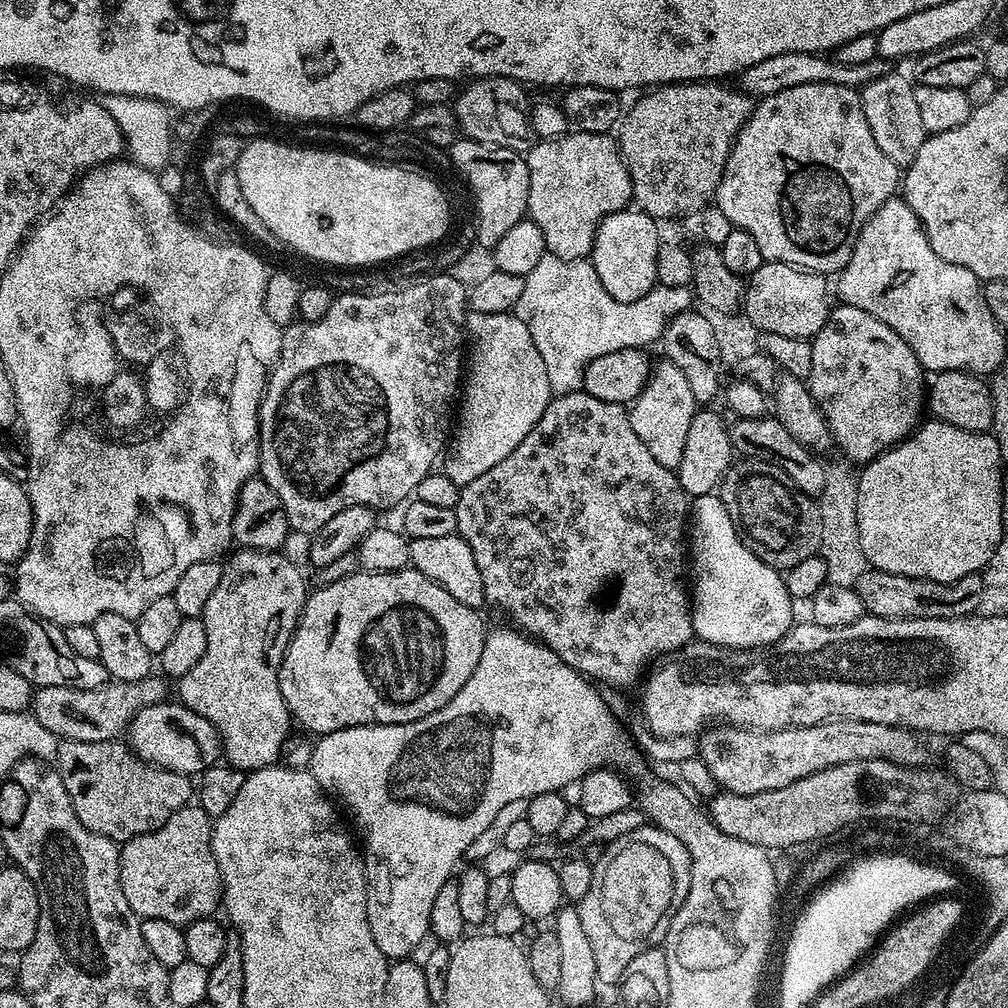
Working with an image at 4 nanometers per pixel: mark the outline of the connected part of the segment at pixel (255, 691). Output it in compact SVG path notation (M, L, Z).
M236 550L222 567L222 578L202 617L206 626L206 654L190 674L179 677L180 696L185 708L202 714L216 728L222 741L222 756L231 767L255 770L275 765L288 736L290 713L280 689L280 663L304 608L305 573L276 550Z

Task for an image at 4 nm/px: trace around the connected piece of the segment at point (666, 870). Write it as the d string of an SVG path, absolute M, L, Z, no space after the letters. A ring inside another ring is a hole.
M643 826L623 834L603 845L601 852L604 853L592 864L590 888L578 902L578 911L582 918L582 930L586 930L586 938L590 941L590 950L594 950L596 979L601 985L615 985L624 979L626 966L630 966L642 950L653 947L655 940L652 939L655 936L657 939L665 921L678 906L682 906L690 890L690 861L686 846L682 846L674 834L666 834L666 830L655 826Z

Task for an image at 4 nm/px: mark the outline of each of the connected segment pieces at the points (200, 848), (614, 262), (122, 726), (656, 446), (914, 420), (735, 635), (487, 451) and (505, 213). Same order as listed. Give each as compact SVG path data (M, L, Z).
M185 806L170 814L158 830L123 841L120 848L120 885L122 894L126 894L126 902L130 902L130 910L146 920L162 918L162 922L187 926L190 922L212 916L215 908L221 907L222 885L220 867L212 853L212 826L213 821L199 806Z
M639 210L615 212L600 223L590 262L610 298L634 302L657 287L656 259L662 245L660 228L657 221Z
M151 676L145 680L134 683L109 682L94 690L77 690L74 687L46 686L36 688L33 691L30 710L35 719L41 723L45 732L53 733L59 739L74 741L104 741L115 739L123 733L138 710L148 704L157 703L163 696L162 684L156 680L157 677Z
M667 362L655 369L648 385L640 391L640 397L632 401L628 417L630 426L634 426L634 434L642 438L646 450L654 454L654 458L662 466L676 470L682 462L682 450L686 447L686 434L690 431L690 422L698 410L698 401L690 390L690 382L686 382L686 374L678 370L678 366Z
M846 303L839 307L829 311L822 330L811 339L814 366L806 383L820 405L821 414L828 421L831 443L837 444L849 461L863 466L900 441L907 440L921 423L920 411L923 413L926 408L926 372L910 346L906 346L906 342L902 342L886 322L878 322L878 318L866 314L866 310L858 310Z
M716 494L695 497L690 504L690 603L693 633L703 643L717 644L719 648L763 650L782 639L794 624L794 601L788 595L784 576L759 560L740 540L726 506Z
M469 311L466 316L466 336L467 339L468 336L472 339L472 361L469 364L467 361L462 395L458 400L460 425L457 428L455 425L450 447L442 460L444 475L450 478L450 482L461 486L474 482L478 474L486 474L490 466L498 466L498 462L502 462L502 458L506 458L506 454L510 454L514 446L518 446L518 442L522 442L522 438L526 438L530 430L534 430L538 418L542 418L549 402L554 398L550 378L546 378L546 362L542 362L542 354L538 354L538 346L534 346L534 338L530 338L528 325L515 314Z
M458 138L451 146L450 155L452 155L452 164L458 171L464 175L464 180L468 183L468 188L472 191L472 196L476 199L476 216L474 223L476 225L477 245L485 250L491 250L514 226L517 222L525 219L528 210L528 162L521 153L510 150L509 148L499 148L497 144L483 144L477 140L467 138Z

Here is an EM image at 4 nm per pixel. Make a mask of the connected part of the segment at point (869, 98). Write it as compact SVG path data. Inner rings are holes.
M895 74L879 76L859 89L862 110L866 110L866 122L870 122L870 134L874 134L874 142L878 142L882 154L886 154L890 162L901 166L914 162L926 138L921 114L917 104L914 103L913 81L905 76L895 76Z

